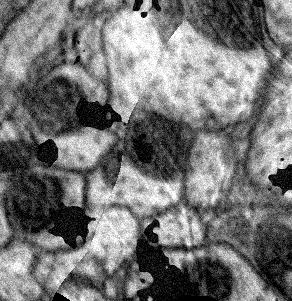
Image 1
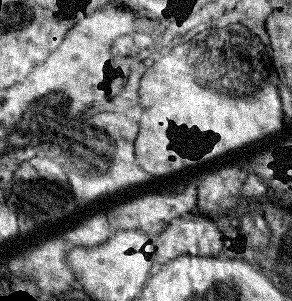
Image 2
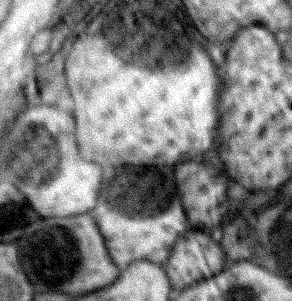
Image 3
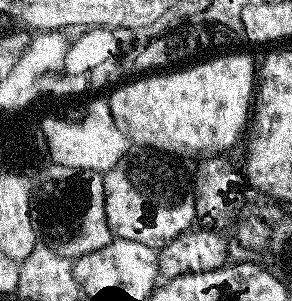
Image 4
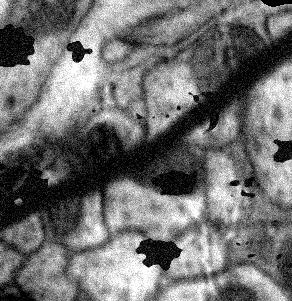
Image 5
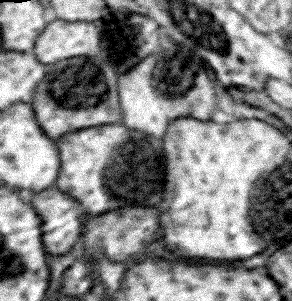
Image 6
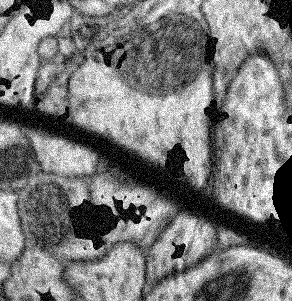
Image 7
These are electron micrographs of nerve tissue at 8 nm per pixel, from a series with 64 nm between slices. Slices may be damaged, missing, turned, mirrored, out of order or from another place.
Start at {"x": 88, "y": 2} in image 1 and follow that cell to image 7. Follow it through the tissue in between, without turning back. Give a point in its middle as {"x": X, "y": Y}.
{"x": 48, "y": 50}

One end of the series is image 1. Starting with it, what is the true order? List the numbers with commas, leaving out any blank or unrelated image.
1, 5, 3, 7, 2, 6, 4

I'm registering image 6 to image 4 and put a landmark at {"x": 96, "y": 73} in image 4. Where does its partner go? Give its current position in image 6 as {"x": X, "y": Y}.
{"x": 255, "y": 96}

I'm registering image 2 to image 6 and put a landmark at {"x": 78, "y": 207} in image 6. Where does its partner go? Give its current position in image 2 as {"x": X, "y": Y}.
{"x": 184, "y": 219}

